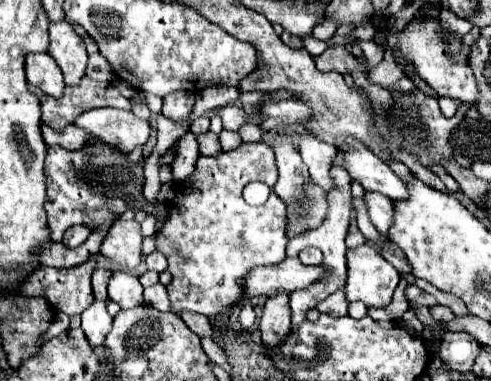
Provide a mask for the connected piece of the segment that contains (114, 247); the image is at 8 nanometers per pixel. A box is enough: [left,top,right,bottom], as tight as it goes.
[100,217,144,269]

